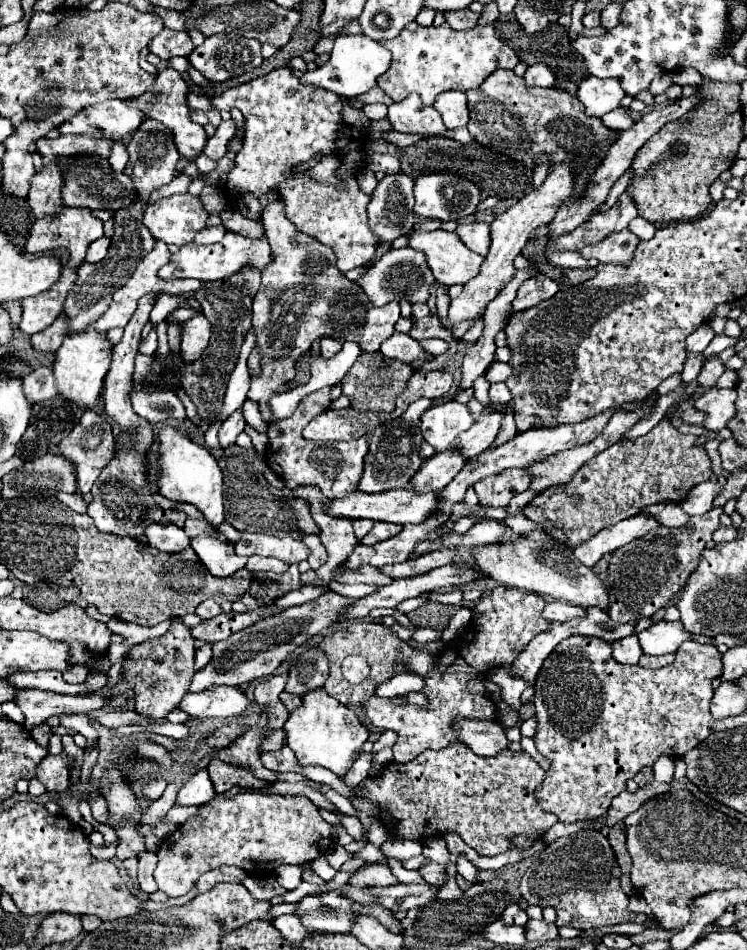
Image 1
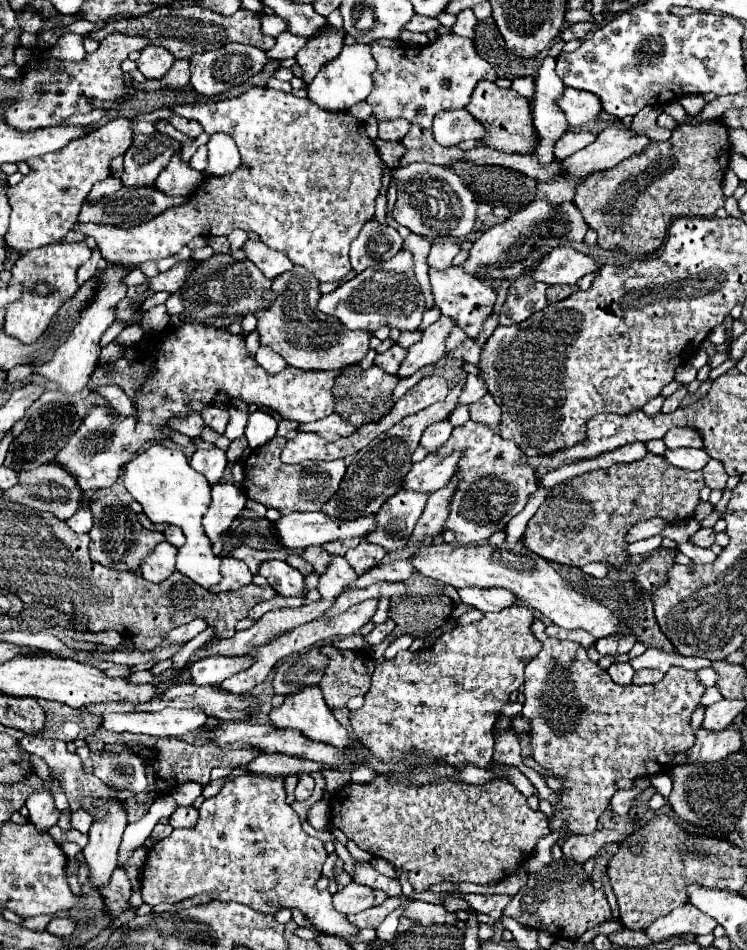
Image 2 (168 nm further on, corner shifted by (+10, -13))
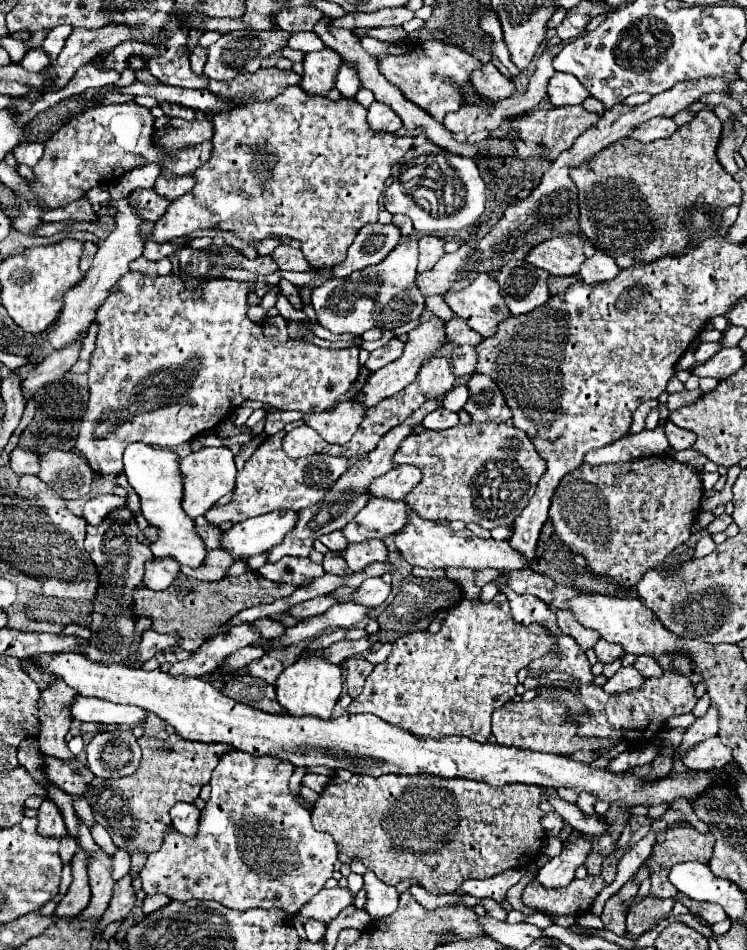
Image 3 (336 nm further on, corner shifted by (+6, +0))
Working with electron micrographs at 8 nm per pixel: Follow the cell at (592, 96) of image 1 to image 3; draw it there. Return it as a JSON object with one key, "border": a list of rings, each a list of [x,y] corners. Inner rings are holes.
{"border":[[[556,73],[550,83],[548,83],[548,95],[550,101],[556,107],[564,107],[564,105],[580,105],[588,95],[588,89],[572,75],[568,73]]]}

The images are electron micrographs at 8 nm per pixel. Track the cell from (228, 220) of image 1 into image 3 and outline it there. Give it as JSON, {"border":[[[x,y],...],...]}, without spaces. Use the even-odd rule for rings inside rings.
{"border":[[[280,243],[272,251],[270,257],[278,265],[278,269],[284,269],[284,271],[308,271],[310,269],[310,265],[304,259],[302,251],[300,249],[294,249],[292,245],[286,245],[286,243]]]}

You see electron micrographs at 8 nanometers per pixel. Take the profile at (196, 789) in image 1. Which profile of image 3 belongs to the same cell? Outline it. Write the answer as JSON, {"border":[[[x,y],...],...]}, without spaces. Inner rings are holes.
{"border":[[[176,803],[170,809],[170,817],[172,817],[174,827],[180,833],[184,833],[184,835],[196,835],[200,811],[198,811],[198,807],[194,803]]]}

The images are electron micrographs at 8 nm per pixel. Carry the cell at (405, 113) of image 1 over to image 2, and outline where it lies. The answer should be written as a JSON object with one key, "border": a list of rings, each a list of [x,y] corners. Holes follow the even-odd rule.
{"border":[[[378,120],[378,136],[386,142],[400,142],[402,136],[408,134],[410,122],[408,120]]]}

